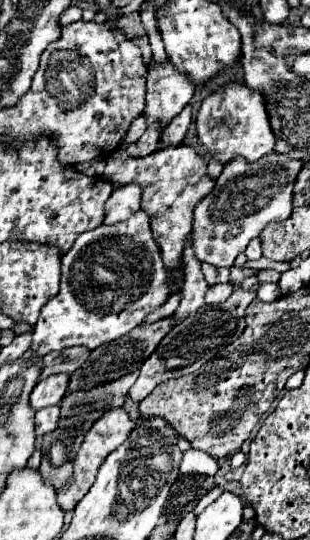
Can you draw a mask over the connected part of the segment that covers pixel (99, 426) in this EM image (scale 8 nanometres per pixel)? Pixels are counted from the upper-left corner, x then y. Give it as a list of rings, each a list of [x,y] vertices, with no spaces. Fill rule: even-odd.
[[[108,410],[100,420],[96,420],[96,424],[90,428],[90,432],[86,434],[80,450],[78,450],[78,456],[74,460],[74,472],[72,472],[72,478],[66,482],[66,488],[62,488],[58,494],[58,504],[64,512],[70,512],[76,508],[76,504],[86,496],[86,492],[92,488],[94,480],[96,480],[96,474],[98,474],[98,468],[102,466],[102,462],[106,460],[106,456],[118,448],[128,436],[130,432],[136,428],[136,424],[130,420],[130,416],[124,412],[124,410]]]

